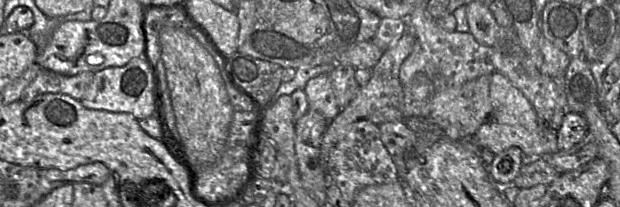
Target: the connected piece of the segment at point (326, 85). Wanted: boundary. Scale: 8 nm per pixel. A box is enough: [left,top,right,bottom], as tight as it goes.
[304,73,340,122]

